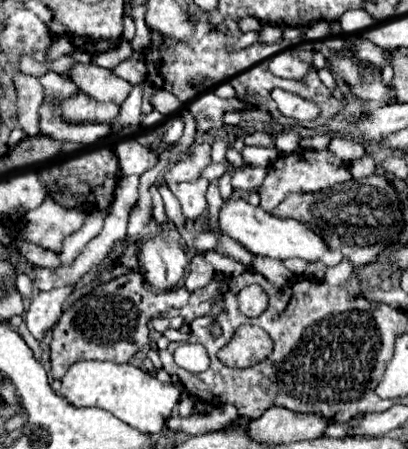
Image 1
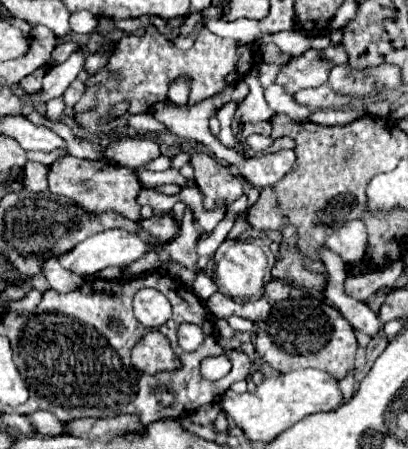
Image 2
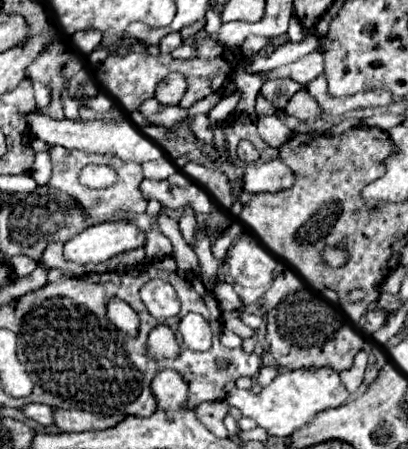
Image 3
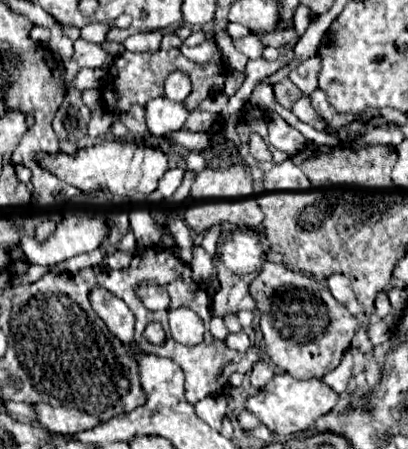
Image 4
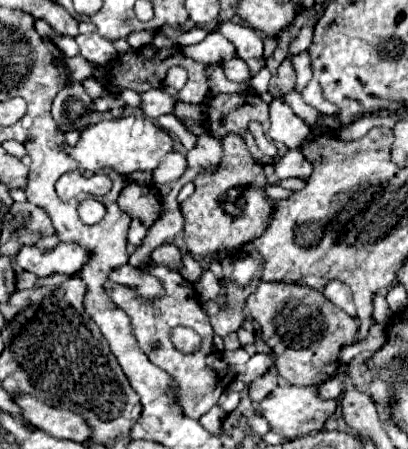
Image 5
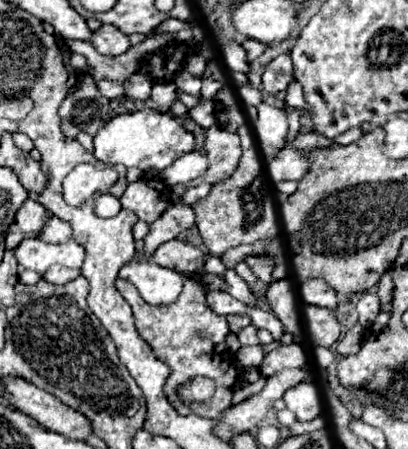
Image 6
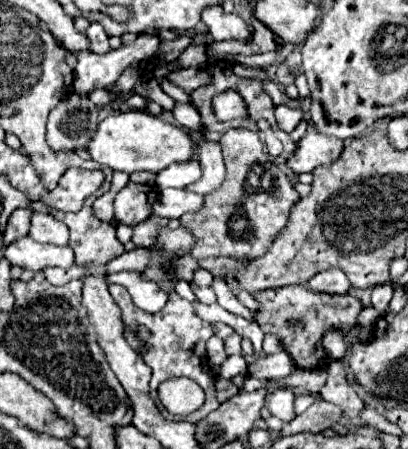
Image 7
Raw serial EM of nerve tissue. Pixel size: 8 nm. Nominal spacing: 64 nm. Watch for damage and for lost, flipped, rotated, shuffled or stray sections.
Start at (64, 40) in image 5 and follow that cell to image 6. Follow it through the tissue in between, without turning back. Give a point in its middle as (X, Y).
(103, 68)

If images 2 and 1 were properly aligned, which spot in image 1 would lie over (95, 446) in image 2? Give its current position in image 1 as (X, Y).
(311, 442)

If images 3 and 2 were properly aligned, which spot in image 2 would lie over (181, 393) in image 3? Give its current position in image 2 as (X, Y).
(176, 397)

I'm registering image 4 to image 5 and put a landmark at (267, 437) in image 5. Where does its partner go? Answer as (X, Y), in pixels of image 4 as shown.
(267, 431)

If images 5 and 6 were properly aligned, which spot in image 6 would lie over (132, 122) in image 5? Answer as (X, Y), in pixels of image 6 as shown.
(145, 117)

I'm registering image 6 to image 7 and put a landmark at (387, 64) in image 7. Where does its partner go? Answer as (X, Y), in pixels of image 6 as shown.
(381, 66)

